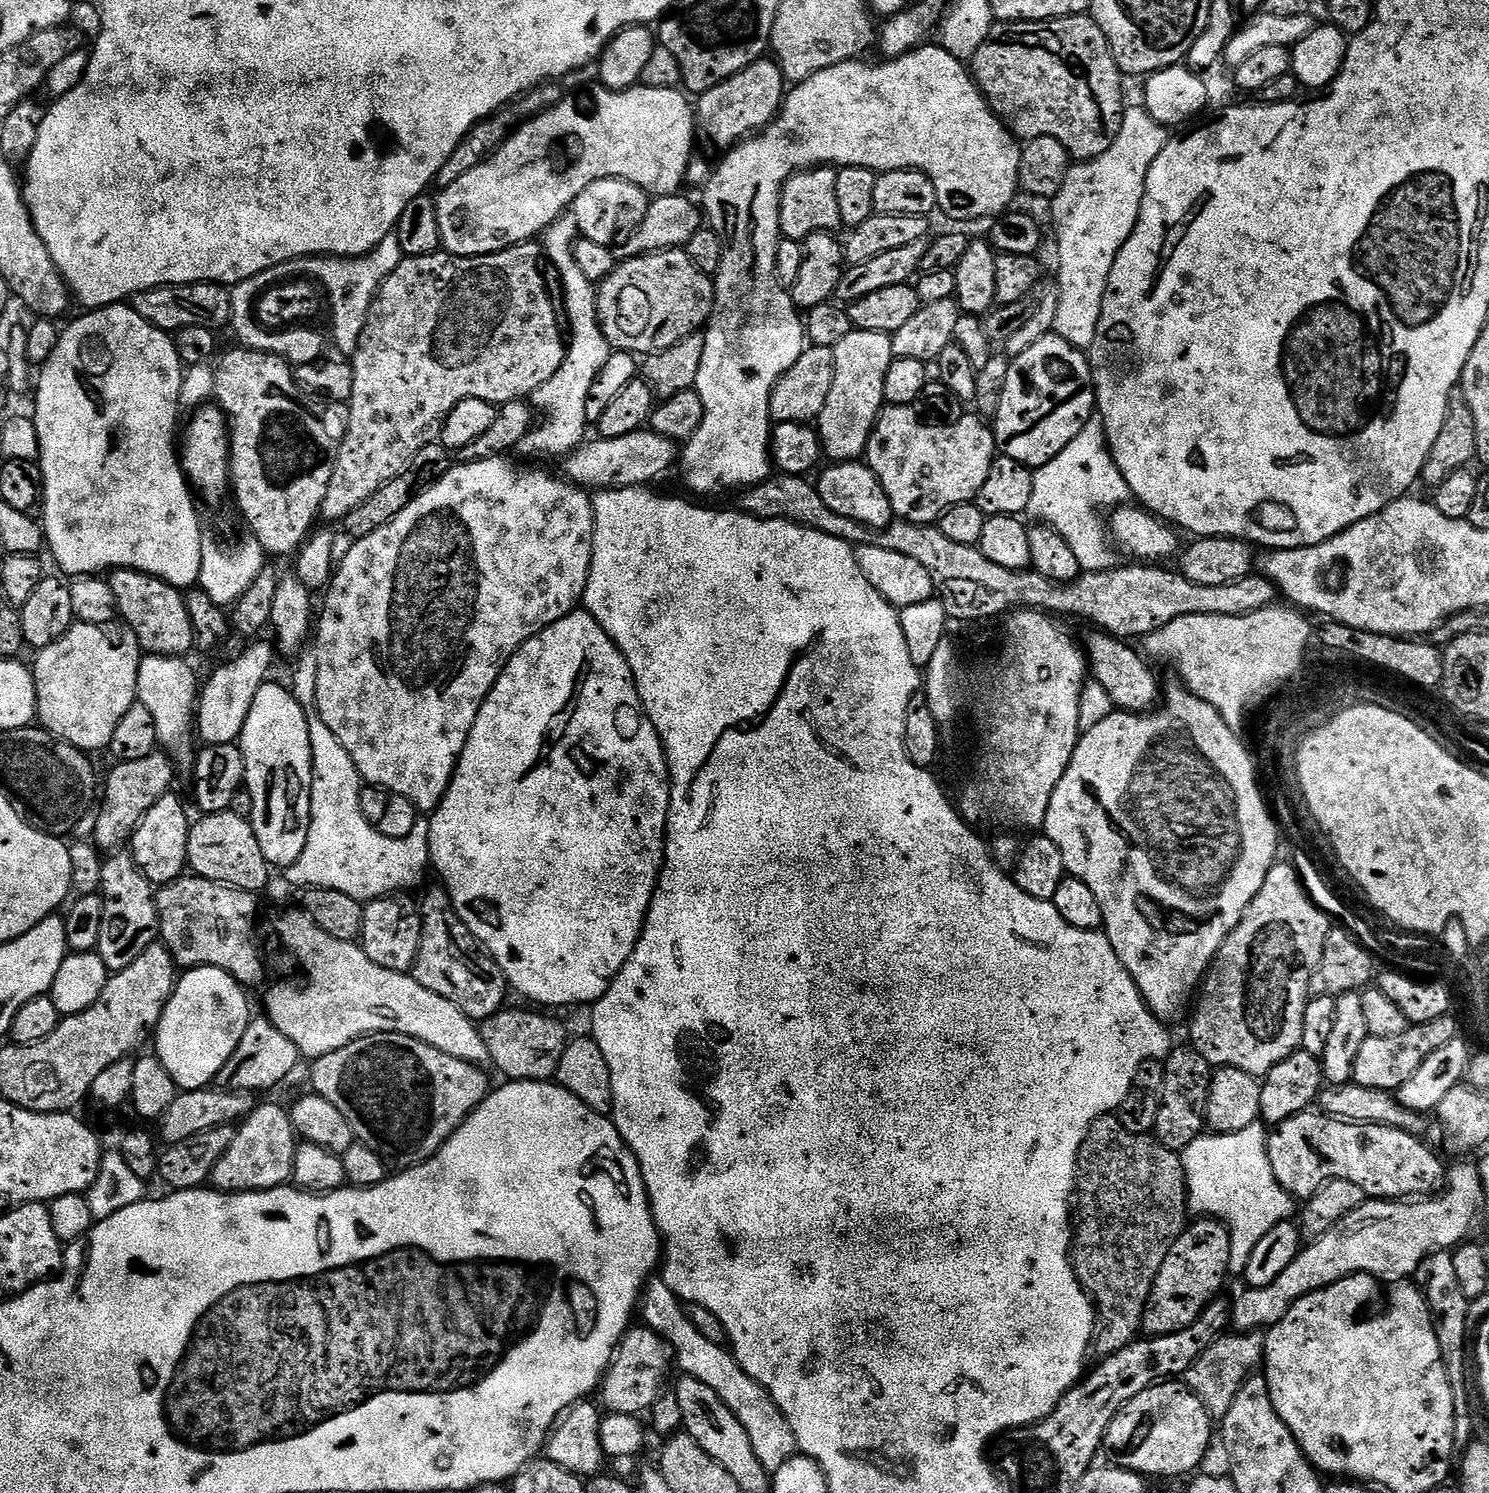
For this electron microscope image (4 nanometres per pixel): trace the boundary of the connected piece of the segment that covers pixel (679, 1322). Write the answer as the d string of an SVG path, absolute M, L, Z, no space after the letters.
M653 1278L644 1285L642 1299L638 1305L638 1316L650 1330L658 1333L668 1345L671 1355L674 1357L674 1364L681 1369L683 1375L693 1376L698 1382L702 1382L702 1386L710 1386L710 1390L714 1390L714 1394L718 1394L718 1398L722 1398L722 1402L726 1402L726 1406L730 1406L730 1414L734 1414L734 1418L738 1418L738 1422L742 1422L742 1427L746 1430L746 1435L750 1438L750 1446L754 1446L754 1454L758 1457L758 1462L762 1462L762 1466L770 1474L776 1473L783 1463L787 1462L791 1456L797 1455L798 1449L796 1439L794 1438L794 1430L790 1430L790 1422L784 1420L784 1415L778 1410L778 1406L774 1402L774 1398L767 1390L765 1390L758 1382L754 1382L754 1378L750 1378L750 1374L746 1374L740 1369L740 1364L736 1361L736 1357L724 1344L715 1344L707 1341L706 1338L698 1332L694 1322L688 1317L685 1305L674 1290L670 1290L670 1286L666 1286L663 1278Z

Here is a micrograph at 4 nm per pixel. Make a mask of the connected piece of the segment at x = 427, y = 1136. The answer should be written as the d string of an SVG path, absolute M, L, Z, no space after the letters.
M374 1032L311 1061L312 1088L317 1096L334 1102L350 1122L357 1141L380 1153L389 1165L403 1170L429 1160L451 1138L454 1130L488 1097L490 1085L485 1069L462 1058L454 1058L414 1036L397 1032Z

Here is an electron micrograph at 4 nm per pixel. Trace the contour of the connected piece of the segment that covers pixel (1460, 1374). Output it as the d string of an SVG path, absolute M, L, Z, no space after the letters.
M1443 1250L1432 1252L1418 1266L1414 1283L1424 1294L1424 1300L1428 1303L1428 1309L1432 1311L1432 1319L1436 1326L1438 1346L1442 1350L1442 1362L1448 1371L1448 1380L1452 1383L1452 1393L1456 1403L1456 1447L1463 1450L1473 1443L1472 1416L1468 1413L1468 1372L1464 1369L1464 1359L1468 1356L1468 1305L1470 1301L1458 1283L1456 1271L1454 1271L1454 1258L1452 1252Z

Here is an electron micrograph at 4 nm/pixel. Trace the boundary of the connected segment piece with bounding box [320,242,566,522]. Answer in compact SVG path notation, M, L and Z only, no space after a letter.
M536 242L514 244L502 252L490 252L486 256L449 254L447 251L439 250L428 256L410 256L401 260L400 265L388 275L386 282L382 282L368 311L364 329L356 343L356 350L350 356L350 363L354 370L354 394L346 404L348 429L345 427L342 432L338 458L334 462L334 475L330 478L326 498L322 498L320 503L320 516L323 519L344 521L351 512L358 510L358 506L362 506L362 502L366 502L366 498L370 498L370 494L382 490L386 482L398 478L398 474L405 472L412 459L427 444L439 441L442 426L450 410L454 410L458 402L466 402L466 398L482 398L482 402L503 406L511 400L524 400L531 397L532 393L538 390L538 386L542 386L542 382L550 382L550 378L558 374L558 366L562 366L564 361L566 336L562 331L562 320L558 315L557 305L556 308L552 305L552 296L548 293L548 284L544 281L543 270L540 269L540 260L542 264L542 248Z

